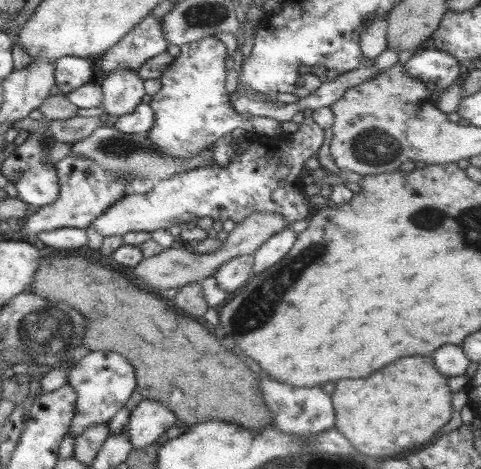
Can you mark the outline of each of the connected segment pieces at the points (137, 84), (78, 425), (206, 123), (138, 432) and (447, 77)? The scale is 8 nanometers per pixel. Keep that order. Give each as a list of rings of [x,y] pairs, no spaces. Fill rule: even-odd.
[[[118,68],[99,83],[103,95],[101,105],[110,116],[130,114],[145,95],[143,80],[138,70],[134,72],[132,68]]]
[[[90,351],[79,360],[72,359],[68,372],[68,384],[77,394],[76,412],[72,418],[69,431],[74,437],[84,433],[92,425],[109,422],[109,420],[130,400],[132,392],[138,390],[134,368],[126,358],[110,351]]]
[[[215,36],[184,44],[174,54],[174,59],[160,77],[162,88],[154,94],[149,105],[154,111],[154,126],[148,137],[156,151],[170,157],[188,159],[236,128],[244,129],[250,136],[278,136],[284,133],[280,122],[268,116],[244,117],[229,104],[226,84],[226,44]]]
[[[143,398],[130,413],[127,436],[133,450],[140,451],[154,444],[179,419],[164,404]]]
[[[438,48],[414,52],[403,66],[406,74],[422,80],[427,92],[431,94],[452,86],[465,68],[456,60],[456,56]]]

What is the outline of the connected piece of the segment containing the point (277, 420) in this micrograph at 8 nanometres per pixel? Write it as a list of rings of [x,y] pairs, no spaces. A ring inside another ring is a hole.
[[[268,376],[258,378],[258,383],[260,383],[264,402],[274,415],[274,427],[282,433],[296,436],[298,439],[306,439],[335,427],[336,412],[331,396],[324,392],[322,386],[292,388],[288,384],[280,384],[280,381],[272,380]]]

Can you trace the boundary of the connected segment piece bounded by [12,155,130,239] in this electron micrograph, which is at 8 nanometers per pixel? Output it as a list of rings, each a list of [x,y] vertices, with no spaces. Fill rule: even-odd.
[[[66,156],[55,164],[56,176],[59,182],[60,196],[56,202],[37,207],[20,221],[12,230],[13,238],[26,239],[40,232],[54,231],[60,228],[86,229],[90,223],[100,216],[114,201],[122,198],[127,192],[128,172],[110,174],[106,168],[98,166],[90,158],[82,156]]]

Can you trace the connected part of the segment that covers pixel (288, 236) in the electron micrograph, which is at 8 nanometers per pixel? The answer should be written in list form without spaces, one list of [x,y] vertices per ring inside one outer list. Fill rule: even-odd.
[[[291,227],[286,229],[287,230],[281,231],[278,235],[268,239],[253,254],[253,275],[264,272],[266,268],[274,266],[274,263],[279,263],[280,260],[290,252],[290,249],[296,242],[297,236]]]

